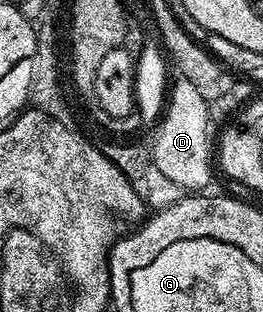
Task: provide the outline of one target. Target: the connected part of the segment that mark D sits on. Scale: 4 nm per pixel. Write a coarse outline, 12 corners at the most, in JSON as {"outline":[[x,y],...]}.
{"outline":[[173,82],[151,140],[152,167],[208,189],[209,102]]}

